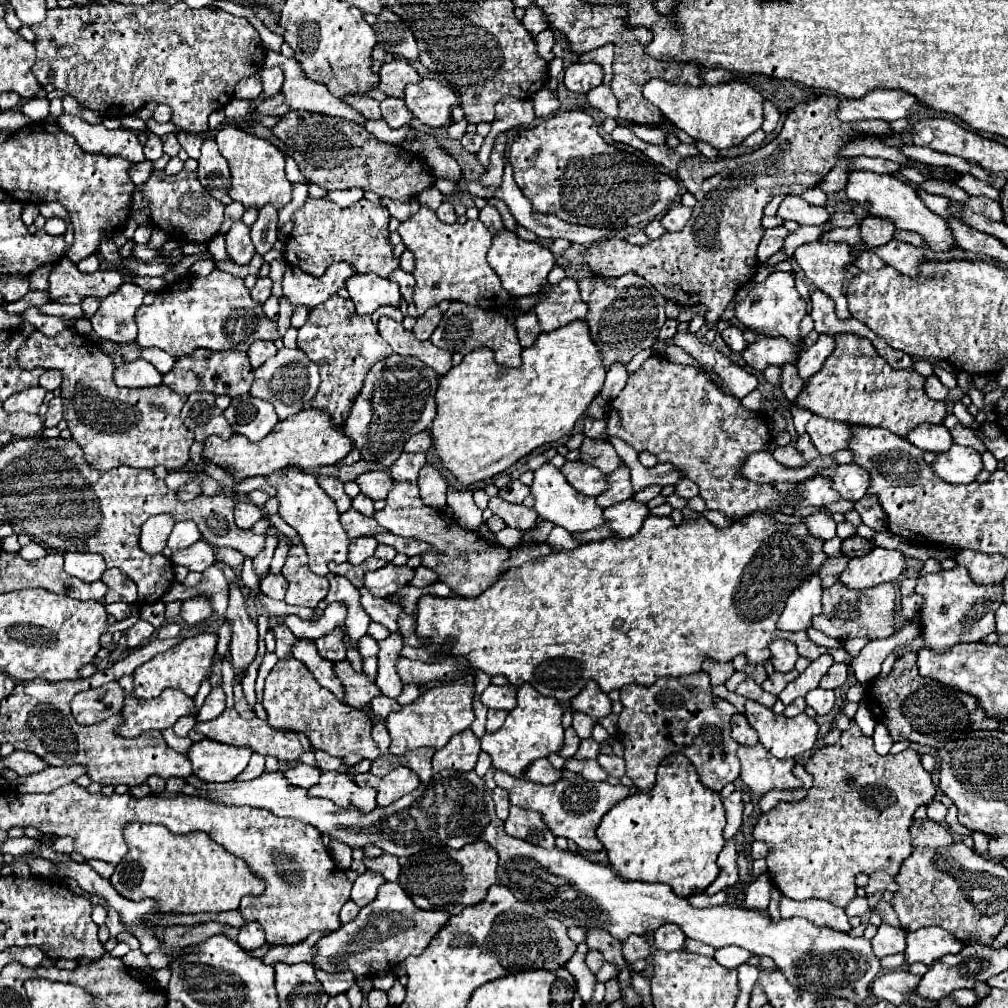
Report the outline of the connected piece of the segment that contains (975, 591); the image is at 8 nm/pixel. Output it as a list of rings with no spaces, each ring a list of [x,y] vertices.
[[[957,566],[939,574],[921,576],[915,592],[925,598],[921,606],[921,632],[927,648],[945,652],[959,642],[981,642],[987,634],[995,632],[995,610],[1001,606],[1001,584],[979,586],[969,578],[963,566]]]

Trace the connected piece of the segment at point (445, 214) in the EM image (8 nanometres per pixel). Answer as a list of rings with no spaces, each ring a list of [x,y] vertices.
[[[443,202],[443,204],[437,208],[437,216],[439,216],[441,222],[447,222],[447,224],[455,224],[455,222],[457,222],[457,214],[455,214],[451,202]]]

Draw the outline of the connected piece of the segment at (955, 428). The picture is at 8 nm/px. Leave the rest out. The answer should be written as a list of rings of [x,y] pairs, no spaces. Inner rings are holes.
[[[949,414],[949,416],[943,420],[943,426],[951,432],[955,444],[971,446],[971,448],[975,448],[977,452],[985,452],[985,444],[975,436],[975,432],[973,432],[971,428],[963,426],[963,424],[953,416],[953,414]]]

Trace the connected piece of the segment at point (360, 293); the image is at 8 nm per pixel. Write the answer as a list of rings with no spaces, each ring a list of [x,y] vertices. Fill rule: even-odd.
[[[355,274],[347,280],[347,290],[351,300],[355,302],[357,314],[373,314],[381,306],[399,306],[401,294],[399,286],[391,280],[375,276],[375,274]]]

